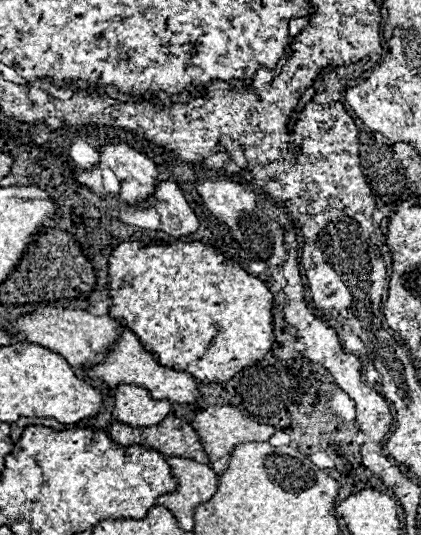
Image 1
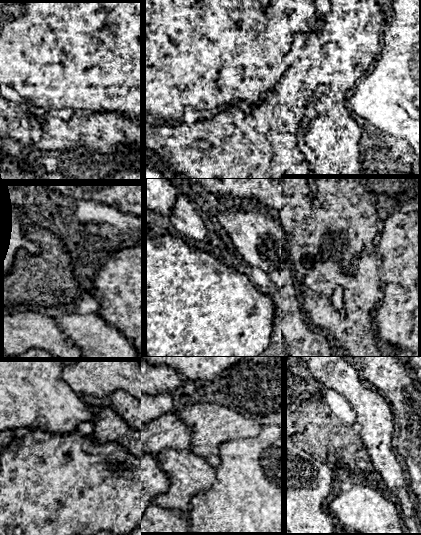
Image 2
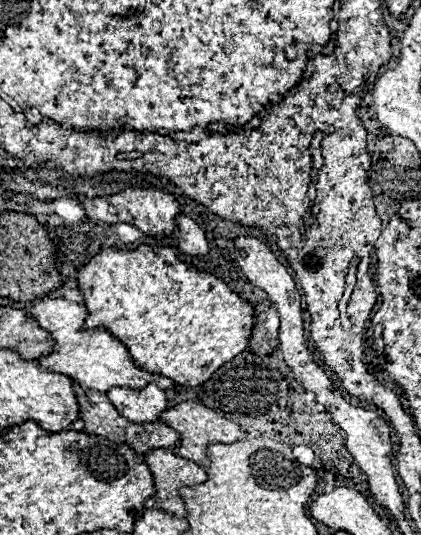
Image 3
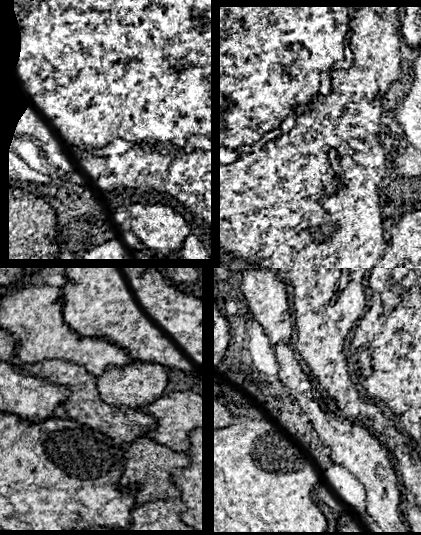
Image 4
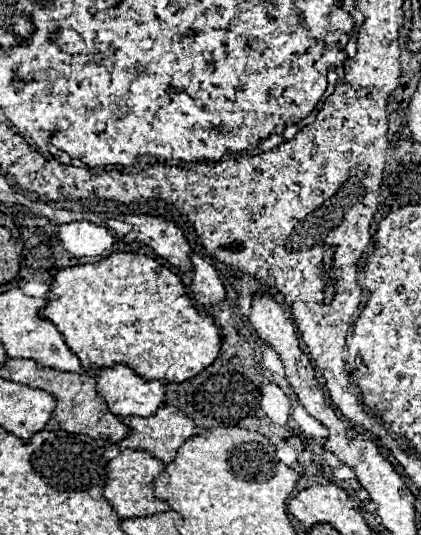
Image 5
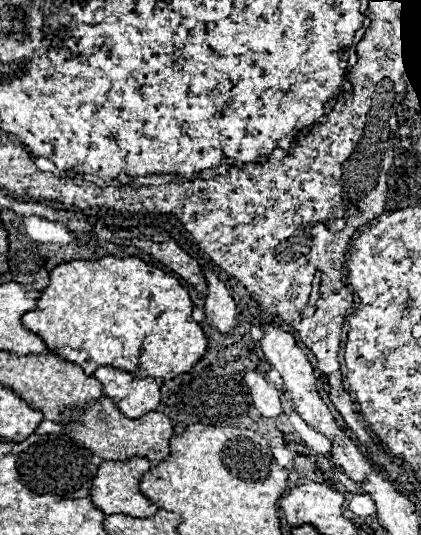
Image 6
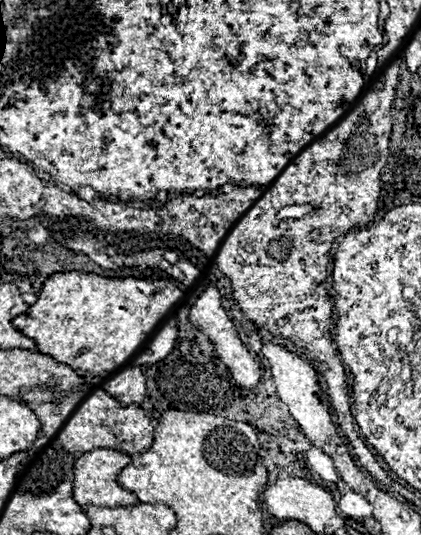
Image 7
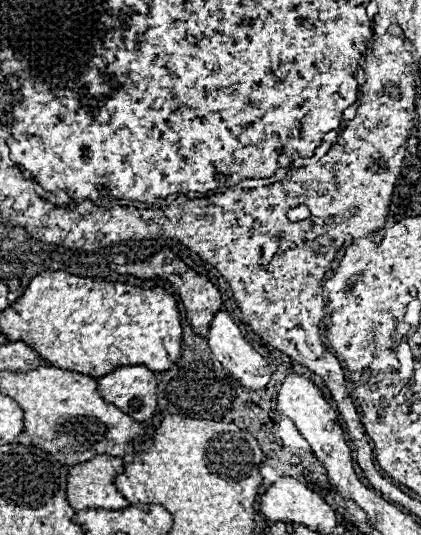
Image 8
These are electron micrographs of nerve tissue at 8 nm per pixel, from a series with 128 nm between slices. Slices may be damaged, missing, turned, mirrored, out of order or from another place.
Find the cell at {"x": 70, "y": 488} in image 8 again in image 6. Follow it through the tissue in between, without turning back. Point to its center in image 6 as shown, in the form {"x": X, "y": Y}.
{"x": 115, "y": 491}

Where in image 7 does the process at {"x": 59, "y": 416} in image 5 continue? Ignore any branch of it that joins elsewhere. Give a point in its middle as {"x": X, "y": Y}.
{"x": 5, "y": 372}

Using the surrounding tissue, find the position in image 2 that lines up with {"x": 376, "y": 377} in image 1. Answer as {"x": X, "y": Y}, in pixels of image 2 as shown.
{"x": 382, "y": 375}

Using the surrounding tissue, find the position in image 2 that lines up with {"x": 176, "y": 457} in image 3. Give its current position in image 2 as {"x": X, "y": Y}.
{"x": 176, "y": 454}

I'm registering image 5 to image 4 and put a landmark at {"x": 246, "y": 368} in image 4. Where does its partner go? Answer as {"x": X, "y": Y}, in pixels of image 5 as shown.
{"x": 254, "y": 364}

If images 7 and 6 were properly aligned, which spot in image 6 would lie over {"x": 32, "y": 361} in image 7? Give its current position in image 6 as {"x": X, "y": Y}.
{"x": 26, "y": 356}

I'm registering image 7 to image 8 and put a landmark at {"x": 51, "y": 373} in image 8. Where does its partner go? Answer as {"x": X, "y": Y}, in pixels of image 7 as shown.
{"x": 59, "y": 380}

